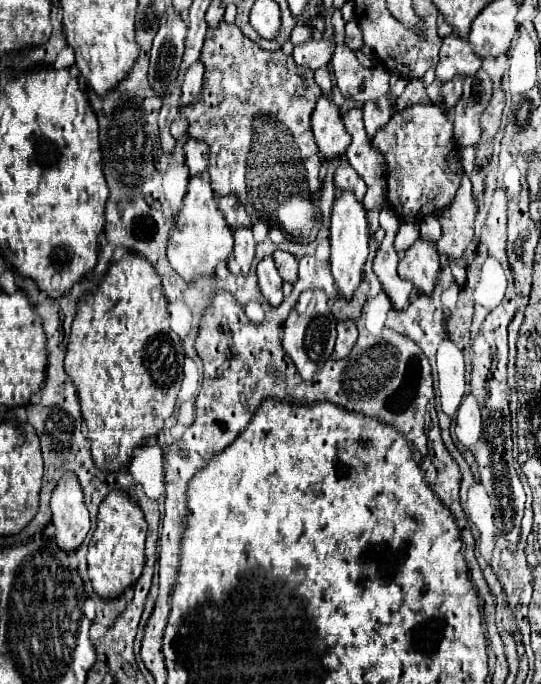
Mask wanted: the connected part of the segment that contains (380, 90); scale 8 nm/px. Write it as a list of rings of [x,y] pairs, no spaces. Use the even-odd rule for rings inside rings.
[[[344,44],[336,46],[334,50],[332,68],[340,92],[350,100],[366,102],[372,98],[380,98],[382,94],[388,92],[390,82],[388,70],[384,66],[364,68],[358,62],[356,54]]]

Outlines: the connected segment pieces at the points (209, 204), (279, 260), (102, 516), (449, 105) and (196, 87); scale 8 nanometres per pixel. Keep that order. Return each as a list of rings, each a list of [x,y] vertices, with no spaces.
[[[190,176],[188,192],[184,196],[182,210],[176,214],[172,224],[172,238],[168,240],[166,252],[172,268],[186,280],[198,280],[200,276],[212,276],[220,260],[228,260],[232,252],[232,230],[224,224],[224,214],[218,208],[216,194],[204,176]]]
[[[276,250],[274,260],[276,260],[276,268],[280,276],[294,284],[298,278],[298,260],[290,252],[284,252],[284,250]]]
[[[112,490],[112,494],[100,504],[98,526],[92,534],[88,546],[88,576],[92,580],[94,592],[102,600],[112,600],[112,596],[122,596],[126,588],[136,584],[144,568],[144,544],[146,544],[148,524],[142,510],[124,494]]]
[[[454,76],[454,80],[448,80],[448,84],[442,84],[442,98],[444,98],[444,108],[452,110],[456,102],[462,96],[462,78]]]
[[[196,62],[184,74],[184,82],[182,82],[182,106],[190,104],[200,94],[202,80],[204,80],[204,66],[202,66],[202,62]]]

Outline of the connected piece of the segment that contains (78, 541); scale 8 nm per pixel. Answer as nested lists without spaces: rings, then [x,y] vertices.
[[[64,474],[52,492],[50,500],[52,524],[56,528],[54,540],[62,552],[74,552],[82,546],[88,530],[90,518],[82,498],[82,488],[76,476]]]

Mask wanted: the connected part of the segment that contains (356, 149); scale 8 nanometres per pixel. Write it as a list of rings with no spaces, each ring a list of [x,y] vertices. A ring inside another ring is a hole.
[[[354,108],[344,114],[344,124],[352,134],[352,142],[346,150],[350,166],[364,178],[368,192],[364,196],[364,208],[382,208],[386,204],[386,186],[384,186],[384,156],[372,148],[372,140],[368,138],[362,122],[362,110]]]

